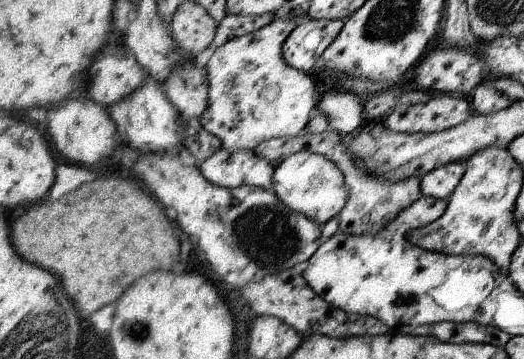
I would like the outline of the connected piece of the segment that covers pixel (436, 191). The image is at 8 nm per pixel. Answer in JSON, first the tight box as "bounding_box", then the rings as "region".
{"bounding_box":[420,163,466,201],"region":[[[452,163],[433,169],[420,179],[421,193],[425,197],[434,197],[448,201],[461,181],[466,170],[466,163]]]}

